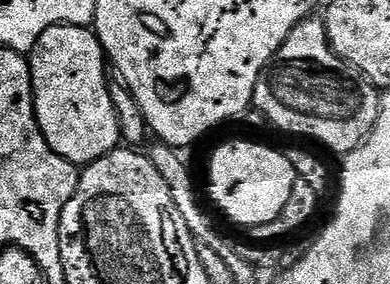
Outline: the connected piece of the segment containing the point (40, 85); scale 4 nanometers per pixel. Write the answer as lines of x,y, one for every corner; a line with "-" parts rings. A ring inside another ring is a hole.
57,24
44,30
34,49
28,53
28,59
34,87
34,113
48,146
52,146
60,158
75,166
85,166
119,147
122,131
118,125
116,106
110,97
110,84
106,80
108,61
102,43
89,27
81,24

